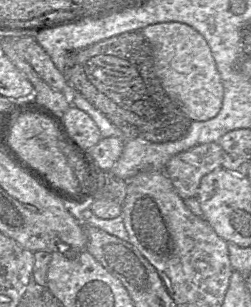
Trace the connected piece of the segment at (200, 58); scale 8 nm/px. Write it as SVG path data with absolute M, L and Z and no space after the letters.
M180 22L148 25L140 30L154 51L155 72L170 97L191 121L207 121L220 112L224 89L211 50L191 26Z

